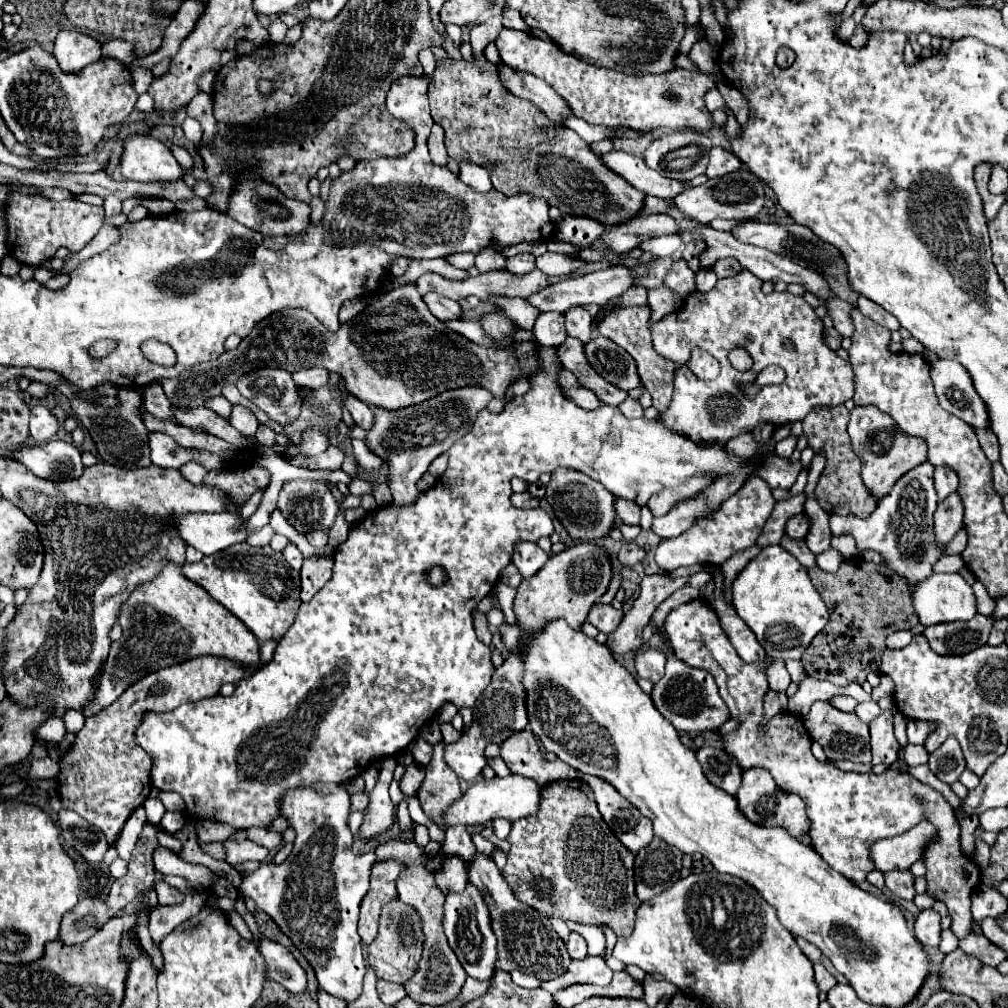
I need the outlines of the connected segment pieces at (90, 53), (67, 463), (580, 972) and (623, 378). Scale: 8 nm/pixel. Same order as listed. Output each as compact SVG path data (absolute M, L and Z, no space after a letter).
M79 29L61 31L55 39L53 57L65 73L75 73L101 57L101 43Z
M49 441L45 445L23 445L7 457L23 463L35 477L47 481L69 481L83 475L81 451L73 443Z
M585 957L581 961L571 961L565 975L559 975L551 981L543 981L541 987L555 995L557 991L575 985L575 983L595 983L598 986L607 986L611 982L613 971L605 965L603 957Z
M601 335L591 339L585 345L585 355L591 367L615 387L631 391L641 383L637 365L631 355L619 345L615 345L611 339L605 339Z

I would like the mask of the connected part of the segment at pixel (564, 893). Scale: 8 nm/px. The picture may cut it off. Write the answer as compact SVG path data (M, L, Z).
M581 779L555 781L543 787L543 805L535 817L525 817L523 821L513 821L511 849L507 865L501 871L507 885L513 889L515 897L539 911L545 917L557 917L561 921L573 921L579 925L607 925L617 937L629 937L635 925L635 911L641 901L635 895L633 861L635 853L619 845L603 817L599 815L597 803L593 799L591 787Z

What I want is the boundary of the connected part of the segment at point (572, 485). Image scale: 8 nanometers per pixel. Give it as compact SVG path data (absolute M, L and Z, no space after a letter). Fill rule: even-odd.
M567 467L555 469L551 473L551 481L547 485L545 499L553 507L553 513L557 515L561 525L567 529L569 537L577 543L603 539L617 527L615 495L611 495L611 491L605 489L599 481L595 481L575 469L567 469Z

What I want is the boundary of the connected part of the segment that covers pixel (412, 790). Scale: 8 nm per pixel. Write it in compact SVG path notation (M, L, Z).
M411 763L411 765L407 767L407 773L403 775L403 779L401 779L401 783L399 783L401 793L403 793L405 797L415 797L417 791L419 791L419 787L421 787L421 783L423 783L423 777L425 777L425 767Z

